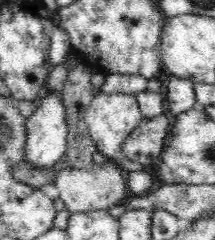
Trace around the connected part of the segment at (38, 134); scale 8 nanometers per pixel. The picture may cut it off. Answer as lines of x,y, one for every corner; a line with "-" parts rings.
46,90
42,96
42,104
36,108
32,116
26,120
26,162
36,168
52,168
62,162
68,152
68,122
66,122
66,106
62,102
60,90

